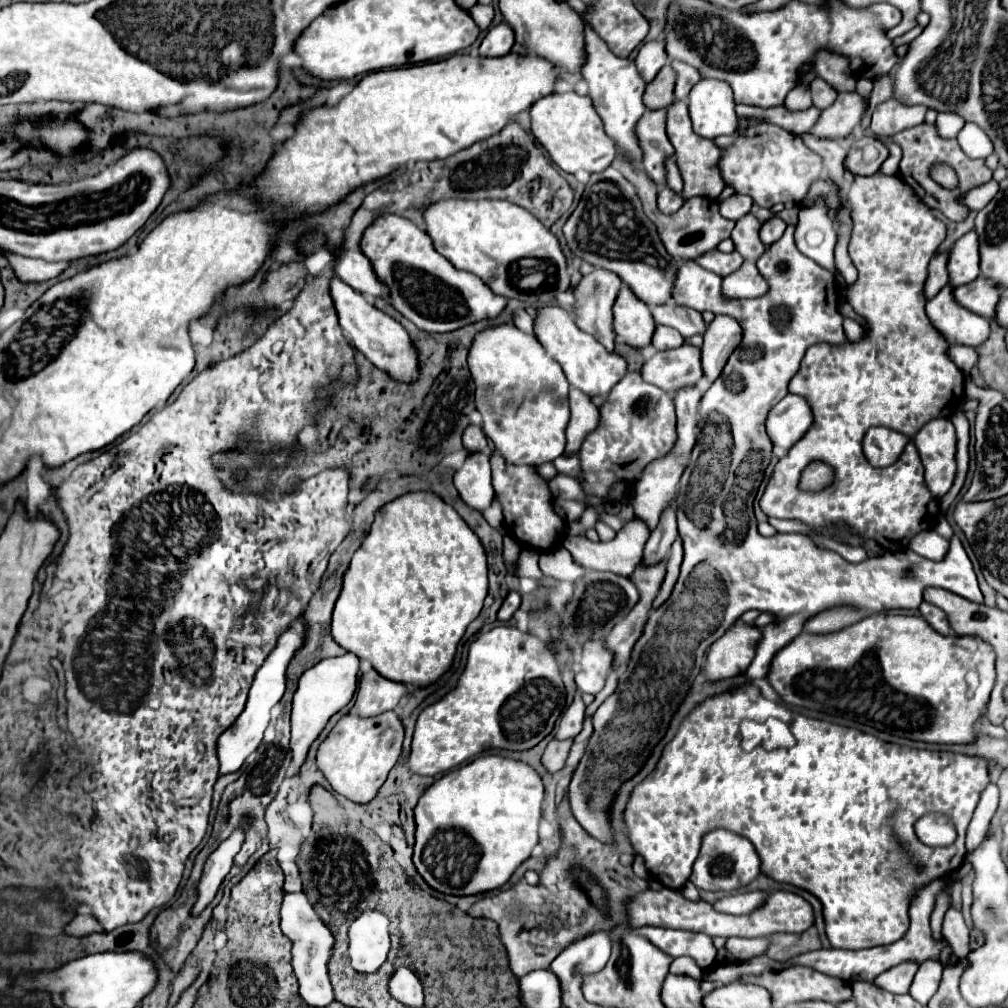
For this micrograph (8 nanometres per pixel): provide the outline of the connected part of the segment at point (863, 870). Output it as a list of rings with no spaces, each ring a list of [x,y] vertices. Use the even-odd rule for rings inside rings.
[[[753,682],[733,692],[710,697],[692,710],[664,754],[668,760],[664,762],[660,758],[656,772],[632,792],[626,808],[630,842],[636,854],[644,856],[648,872],[656,876],[662,886],[680,890],[690,878],[702,836],[712,828],[728,828],[746,836],[756,846],[764,876],[798,886],[822,902],[830,945],[846,950],[886,946],[906,934],[910,924],[908,908],[916,890],[930,884],[930,880],[946,878],[964,864],[966,828],[980,792],[990,782],[988,762],[984,758],[896,746],[858,728],[792,714],[776,702],[766,700]],[[744,718],[756,722],[782,718],[788,722],[798,744],[774,752],[764,752],[762,748],[744,752],[740,748],[740,722]],[[928,812],[942,812],[954,820],[958,840],[952,846],[932,848],[918,840],[914,822]],[[954,856],[958,856],[958,866],[952,866]]]

